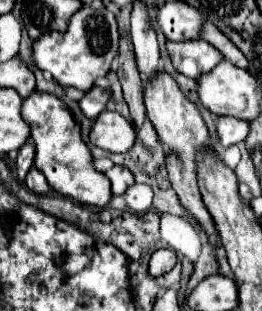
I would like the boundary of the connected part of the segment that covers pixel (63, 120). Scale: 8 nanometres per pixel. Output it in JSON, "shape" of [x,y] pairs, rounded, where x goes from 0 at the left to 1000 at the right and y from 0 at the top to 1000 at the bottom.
{"shape":[[[130,293],[115,312],[92,318],[84,376],[122,415],[122,453],[137,466],[130,531],[176,563],[183,595],[244,633],[267,633],[313,659],[405,666],[427,640],[420,576],[359,543],[351,492],[336,466],[313,453],[305,402],[282,389],[275,363],[260,357],[260,338],[198,299]]]}

